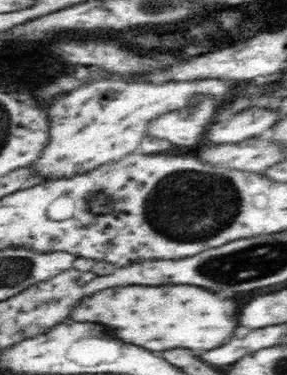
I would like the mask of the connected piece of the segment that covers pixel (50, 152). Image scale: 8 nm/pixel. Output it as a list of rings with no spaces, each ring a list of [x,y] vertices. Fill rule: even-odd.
[[[119,78],[109,82],[93,82],[61,96],[49,106],[49,146],[41,152],[41,158],[31,164],[37,176],[47,180],[71,178],[73,174],[89,173],[93,168],[117,162],[125,154],[131,154],[141,144],[147,124],[171,110],[179,110],[195,96],[223,98],[231,88],[220,78],[203,78],[191,82],[131,82],[125,84]]]

